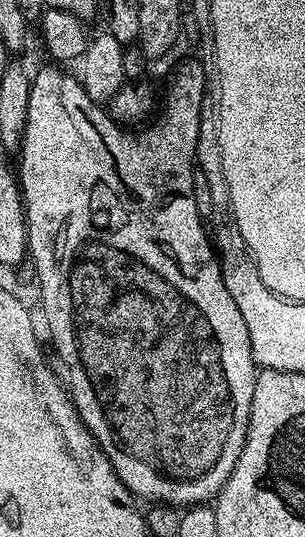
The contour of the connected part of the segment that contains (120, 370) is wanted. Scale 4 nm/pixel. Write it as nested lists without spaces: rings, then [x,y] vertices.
[[[49,63],[46,69],[41,69],[38,73],[34,72],[32,74],[31,80],[33,86],[31,87],[31,103],[27,109],[27,127],[25,128],[25,134],[21,140],[21,148],[19,150],[19,156],[21,156],[19,184],[25,207],[25,227],[29,231],[29,248],[27,253],[31,261],[33,257],[34,263],[37,264],[37,281],[41,284],[41,305],[45,308],[45,321],[49,324],[50,335],[53,336],[53,345],[57,348],[57,353],[61,356],[61,361],[65,364],[66,371],[69,372],[67,388],[71,394],[73,406],[77,409],[77,414],[81,416],[81,422],[89,428],[91,435],[99,443],[101,450],[107,455],[111,467],[115,467],[115,475],[119,475],[119,479],[129,488],[129,492],[133,494],[134,498],[141,500],[142,497],[145,503],[164,503],[174,507],[189,507],[212,502],[227,483],[227,479],[231,475],[231,471],[235,467],[235,463],[245,446],[245,432],[249,430],[251,399],[255,391],[259,366],[253,359],[251,339],[247,331],[247,323],[241,314],[241,307],[235,303],[235,299],[231,299],[231,291],[227,291],[227,287],[223,283],[221,263],[215,252],[214,242],[211,240],[210,234],[209,237],[205,234],[205,225],[201,222],[201,213],[197,210],[196,199],[193,198],[193,160],[197,157],[197,149],[199,150],[201,116],[207,109],[207,102],[205,103],[205,81],[207,81],[207,75],[204,71],[197,71],[196,67],[194,69],[185,69],[185,77],[178,79],[177,90],[168,99],[168,106],[171,107],[171,112],[169,113],[167,122],[162,126],[151,126],[149,128],[142,128],[140,131],[132,131],[133,133],[125,133],[129,131],[126,131],[122,126],[118,125],[98,102],[91,99],[88,91],[81,86],[80,80],[74,74],[72,77],[71,74],[64,73],[61,69],[64,68]]]

